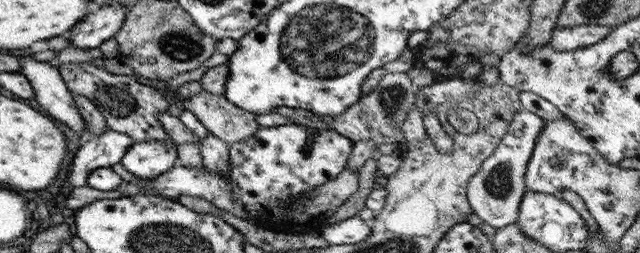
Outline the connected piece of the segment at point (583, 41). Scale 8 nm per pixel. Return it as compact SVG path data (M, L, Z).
M574 26L557 27L550 33L548 46L553 51L566 52L578 48L592 46L604 40L610 34L611 28L608 26Z

